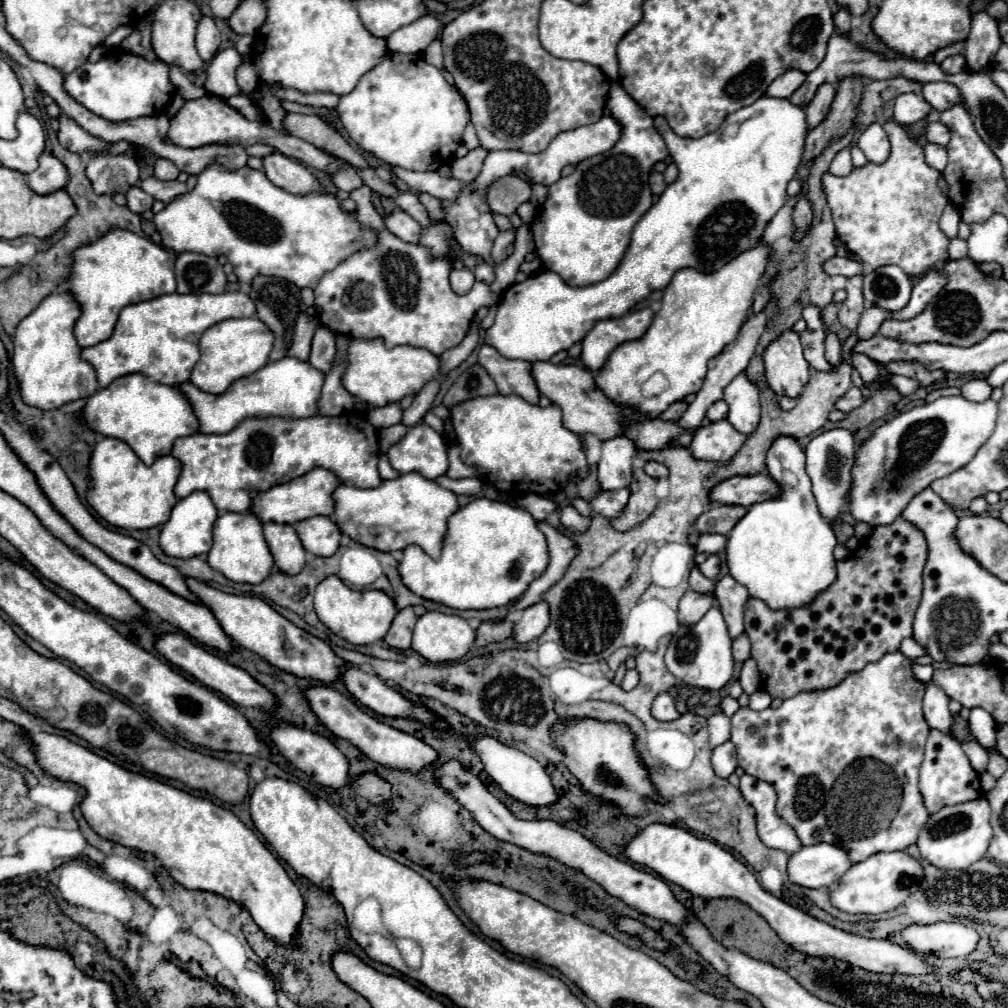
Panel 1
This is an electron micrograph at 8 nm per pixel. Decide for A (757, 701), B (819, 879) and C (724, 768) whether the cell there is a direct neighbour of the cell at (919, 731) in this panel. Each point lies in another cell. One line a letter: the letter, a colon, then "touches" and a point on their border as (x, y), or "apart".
A: touches (758, 710)
B: touches (835, 845)
C: touches (736, 751)

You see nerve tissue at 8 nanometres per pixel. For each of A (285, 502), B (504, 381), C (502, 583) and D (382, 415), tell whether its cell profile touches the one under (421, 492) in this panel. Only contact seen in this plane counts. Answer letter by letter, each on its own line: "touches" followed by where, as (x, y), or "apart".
A: touches (334, 499)
B: apart
C: touches (443, 541)
D: apart

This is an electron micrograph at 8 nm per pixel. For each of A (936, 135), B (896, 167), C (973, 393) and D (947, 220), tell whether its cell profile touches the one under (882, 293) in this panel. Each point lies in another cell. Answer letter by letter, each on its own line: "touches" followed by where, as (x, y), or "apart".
A: apart
B: touches (891, 264)
C: apart
D: apart

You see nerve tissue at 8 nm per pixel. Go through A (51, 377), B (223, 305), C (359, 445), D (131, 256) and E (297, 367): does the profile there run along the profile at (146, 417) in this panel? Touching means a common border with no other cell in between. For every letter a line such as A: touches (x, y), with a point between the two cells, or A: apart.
A: touches (91, 395)
B: touches (143, 375)
C: touches (181, 437)
D: apart
E: touches (191, 405)

